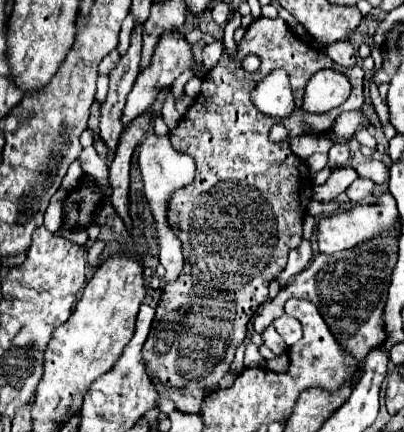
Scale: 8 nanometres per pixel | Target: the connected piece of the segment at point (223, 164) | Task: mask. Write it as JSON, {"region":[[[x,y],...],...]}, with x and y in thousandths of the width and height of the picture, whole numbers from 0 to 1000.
{"region":[[[631,44],[592,100],[592,118],[582,137],[547,132],[547,141],[517,160],[517,169],[502,178],[498,215],[483,225],[478,243],[463,252],[443,289],[418,308],[418,326],[433,350],[463,354],[488,377],[488,405],[473,428],[458,438],[443,438],[428,447],[418,498],[428,512],[428,525],[438,530],[453,576],[458,576],[458,618],[443,632],[443,641],[408,660],[399,697],[389,706],[389,734],[379,738],[379,762],[359,789],[354,826],[359,845],[369,854],[369,873],[379,873],[389,905],[399,919],[413,919],[433,928],[438,947],[453,956],[493,956],[502,919],[512,905],[522,905],[547,873],[567,859],[567,845],[582,826],[582,808],[606,789],[611,775],[611,748],[631,729],[636,711],[661,697],[666,688],[666,655],[676,641],[686,641],[710,609],[710,586],[745,567],[750,558],[750,502],[760,498],[760,475],[775,461],[775,414],[770,396],[755,377],[755,368],[735,363],[715,326],[696,331],[666,331],[666,285],[676,285],[671,271],[646,262],[626,234],[621,211],[631,201],[626,174],[611,174],[611,164],[597,155],[597,141],[606,127],[636,123],[646,132],[641,174],[631,174],[636,188],[661,178],[671,164],[700,155],[715,164],[715,183],[725,197],[725,225],[730,234],[750,229],[755,197],[775,169],[790,160],[834,160],[854,164],[864,178],[874,211],[864,229],[824,252],[819,262],[755,262],[750,252],[735,252],[715,275],[710,289],[720,294],[720,313],[750,313],[750,308],[780,308],[800,313],[809,308],[829,275],[864,252],[899,248],[899,160],[889,150],[874,155],[844,155],[824,137],[814,137],[804,123],[790,123],[765,100],[745,95],[700,44]]]}

